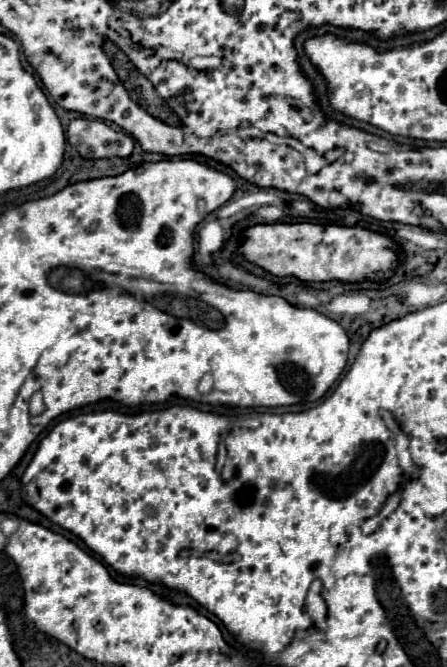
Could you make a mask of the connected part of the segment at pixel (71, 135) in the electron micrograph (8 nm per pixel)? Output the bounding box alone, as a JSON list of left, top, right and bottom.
[66,117,134,159]

